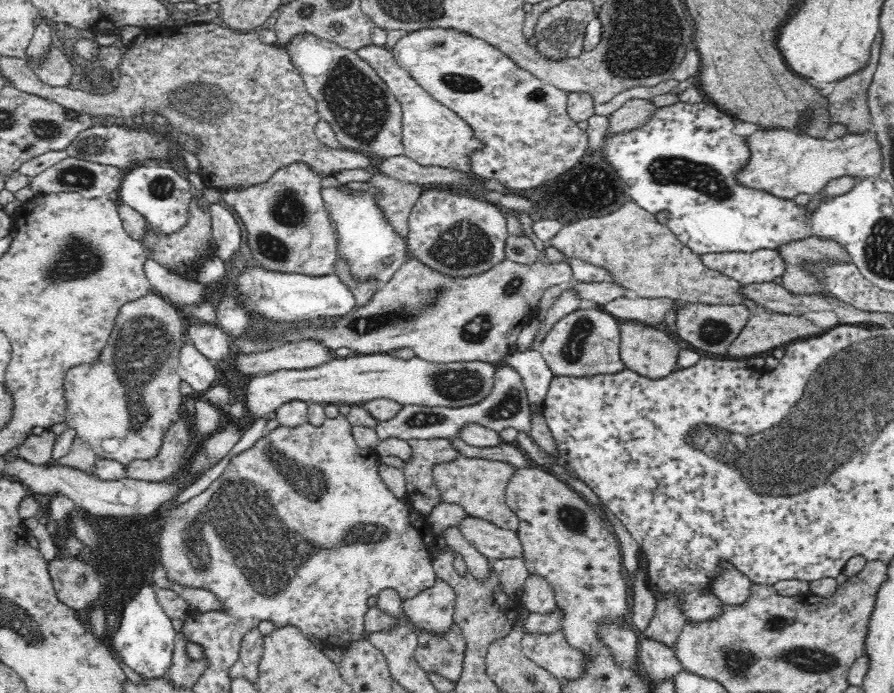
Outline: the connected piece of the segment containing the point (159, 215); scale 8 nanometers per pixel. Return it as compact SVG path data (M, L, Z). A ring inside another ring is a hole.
M149 161L126 171L119 188L118 201L144 216L147 225L152 227L152 232L171 235L187 223L193 192L194 188L190 181L182 178L172 167Z

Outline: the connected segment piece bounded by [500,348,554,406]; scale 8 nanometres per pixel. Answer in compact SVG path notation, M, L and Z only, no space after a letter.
M536 348L513 350L504 356L501 365L510 366L522 377L530 405L542 406L553 372Z

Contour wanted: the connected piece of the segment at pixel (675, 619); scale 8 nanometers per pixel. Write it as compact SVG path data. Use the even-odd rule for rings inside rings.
M668 595L655 599L655 611L650 624L642 631L641 636L664 643L667 647L675 647L686 618L678 607L678 597Z

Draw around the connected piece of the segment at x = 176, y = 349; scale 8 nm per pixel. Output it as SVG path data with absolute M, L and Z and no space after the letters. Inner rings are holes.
M156 292L127 302L118 312L112 336L96 364L82 364L66 372L65 423L76 431L99 459L116 460L125 467L134 460L154 459L163 444L164 434L184 415L183 395L180 393L181 376L178 374L180 348L186 344L184 316L177 306Z

